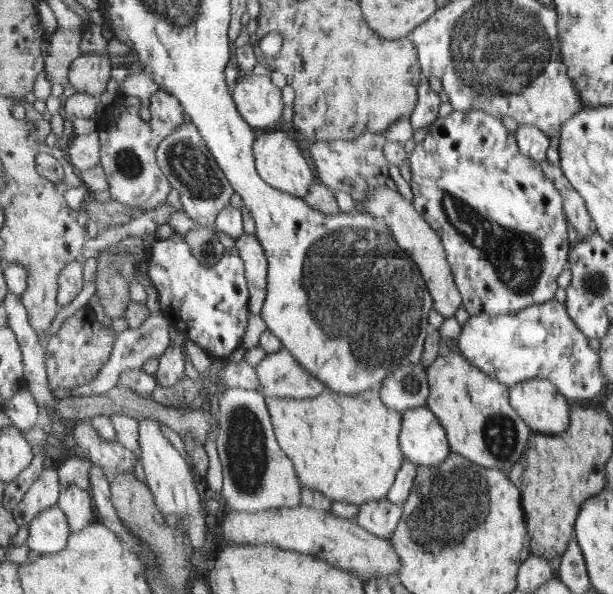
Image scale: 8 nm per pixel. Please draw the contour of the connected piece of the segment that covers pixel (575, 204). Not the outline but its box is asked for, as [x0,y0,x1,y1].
[540,158,596,242]

